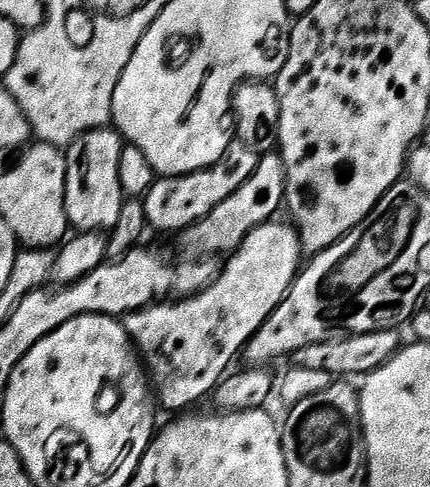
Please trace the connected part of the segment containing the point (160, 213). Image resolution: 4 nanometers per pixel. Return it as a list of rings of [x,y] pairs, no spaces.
[[[236,138],[231,141],[227,153],[213,167],[184,176],[164,176],[156,179],[154,186],[148,190],[146,196],[142,197],[148,225],[159,232],[174,232],[174,234],[183,232],[191,224],[205,218],[215,206],[219,206],[234,191],[240,190],[241,186],[253,177],[260,157],[260,153],[249,150],[245,142]]]

